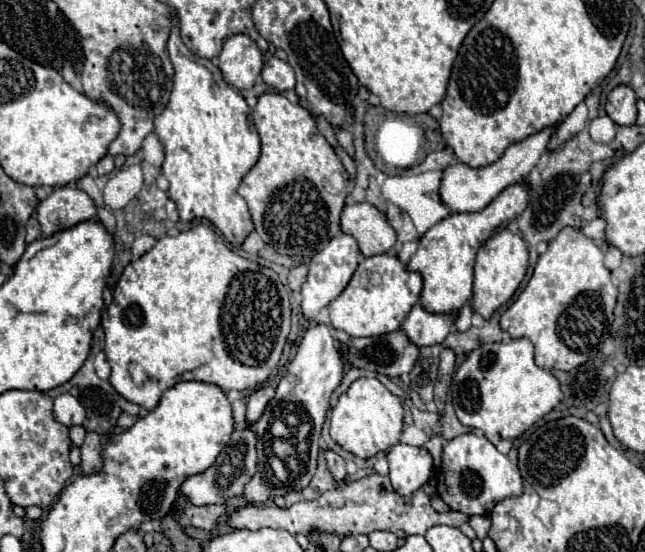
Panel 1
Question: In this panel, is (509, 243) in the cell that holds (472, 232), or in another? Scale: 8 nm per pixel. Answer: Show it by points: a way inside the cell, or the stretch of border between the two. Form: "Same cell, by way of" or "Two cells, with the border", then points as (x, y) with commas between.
Two cells, with the border (470, 302), (473, 294), (473, 269), (478, 250), (488, 238), (491, 238), (497, 231), (506, 226)

